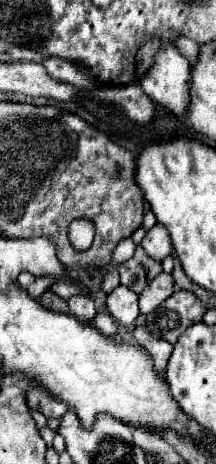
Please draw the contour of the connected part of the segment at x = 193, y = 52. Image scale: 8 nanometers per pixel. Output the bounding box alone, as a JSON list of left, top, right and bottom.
[177,38,199,62]

